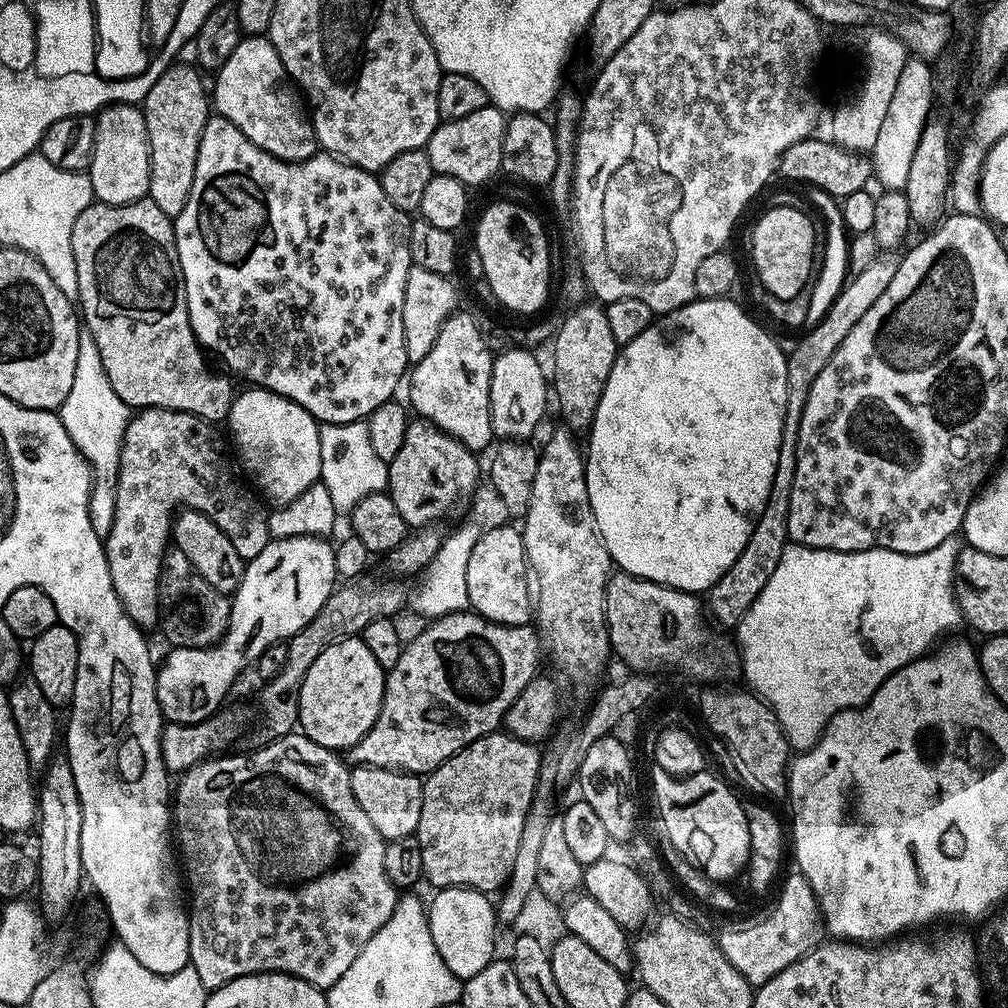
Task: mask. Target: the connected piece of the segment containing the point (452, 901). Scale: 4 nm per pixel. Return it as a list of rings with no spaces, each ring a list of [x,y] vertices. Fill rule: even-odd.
[[[441,888],[435,895],[432,904],[430,900],[426,908],[430,934],[438,954],[442,954],[442,962],[446,962],[446,966],[463,982],[478,974],[478,970],[486,967],[497,955],[496,944],[492,941],[498,929],[496,910],[485,893],[472,888]]]

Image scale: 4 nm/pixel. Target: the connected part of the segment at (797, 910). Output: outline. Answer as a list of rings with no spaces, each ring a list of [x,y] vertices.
[[[792,870],[786,876],[783,877],[784,885],[783,880],[779,885],[780,897],[769,910],[768,916],[754,921],[749,928],[728,928],[718,936],[720,949],[730,966],[734,966],[734,970],[738,970],[738,974],[742,974],[742,978],[746,978],[746,982],[753,986],[770,982],[774,974],[798,962],[822,940],[820,903],[816,901],[810,882],[806,882],[806,878],[798,870]]]

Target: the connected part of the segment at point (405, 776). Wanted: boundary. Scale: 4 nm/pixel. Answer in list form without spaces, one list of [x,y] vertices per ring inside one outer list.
[[[369,764],[353,767],[351,774],[350,790],[354,790],[354,798],[358,798],[358,806],[362,806],[366,818],[370,818],[374,830],[382,834],[385,842],[406,838],[415,833],[418,818],[422,818],[422,794],[424,793],[424,785],[419,775]]]

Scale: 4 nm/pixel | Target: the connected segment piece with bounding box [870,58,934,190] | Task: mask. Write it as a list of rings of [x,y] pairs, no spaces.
[[[909,58],[906,66],[902,66],[902,75],[898,77],[898,86],[894,89],[894,99],[890,102],[886,118],[882,121],[878,142],[874,142],[870,153],[874,180],[875,183],[881,184],[881,189],[903,190],[906,186],[914,150],[918,147],[918,140],[922,138],[922,130],[933,115],[934,72],[928,68],[931,68],[929,61],[919,58]]]

